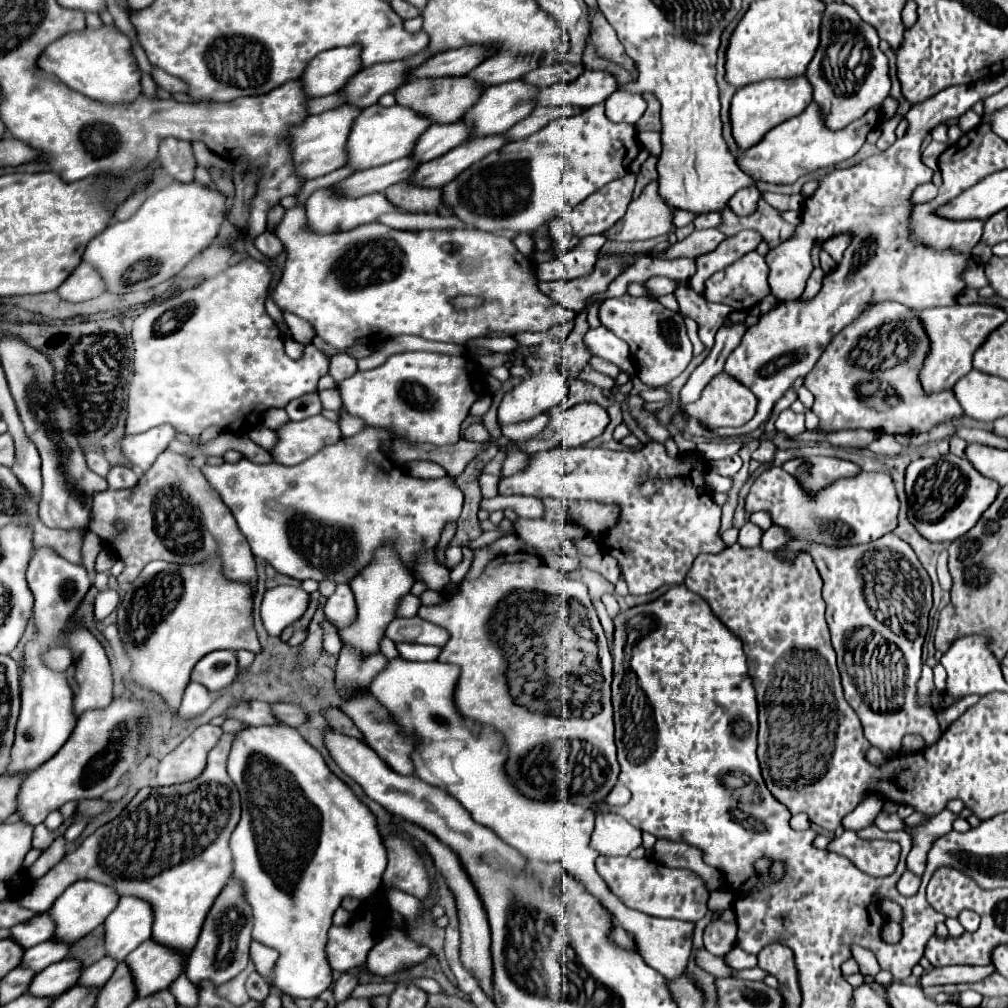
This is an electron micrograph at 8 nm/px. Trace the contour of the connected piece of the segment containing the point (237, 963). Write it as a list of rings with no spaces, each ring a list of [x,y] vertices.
[[[231,878],[225,890],[215,900],[213,908],[209,910],[201,936],[189,956],[185,974],[195,986],[199,986],[199,982],[203,980],[213,982],[213,986],[221,986],[231,978],[235,978],[241,970],[245,970],[249,962],[249,944],[253,928],[251,920],[253,918],[249,914],[249,904],[245,902],[245,898],[241,898],[241,886],[237,886],[237,882],[233,882]]]

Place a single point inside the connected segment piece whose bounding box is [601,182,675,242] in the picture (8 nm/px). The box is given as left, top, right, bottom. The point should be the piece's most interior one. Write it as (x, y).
(647, 217)

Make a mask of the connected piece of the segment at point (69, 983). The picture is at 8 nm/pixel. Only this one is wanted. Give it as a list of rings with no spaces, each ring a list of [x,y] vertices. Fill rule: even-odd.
[[[65,958],[61,962],[55,962],[33,978],[29,992],[41,998],[59,996],[77,984],[81,970],[83,970],[81,960],[75,960],[75,958]]]

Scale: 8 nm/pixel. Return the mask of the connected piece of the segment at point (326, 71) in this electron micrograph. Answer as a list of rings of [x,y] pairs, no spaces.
[[[351,44],[325,50],[313,58],[301,76],[305,92],[313,98],[339,92],[361,68],[361,46]]]

